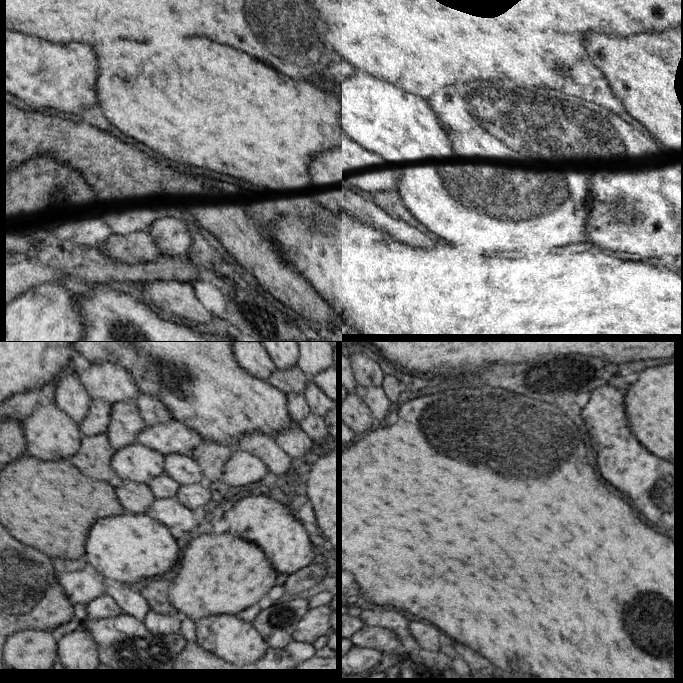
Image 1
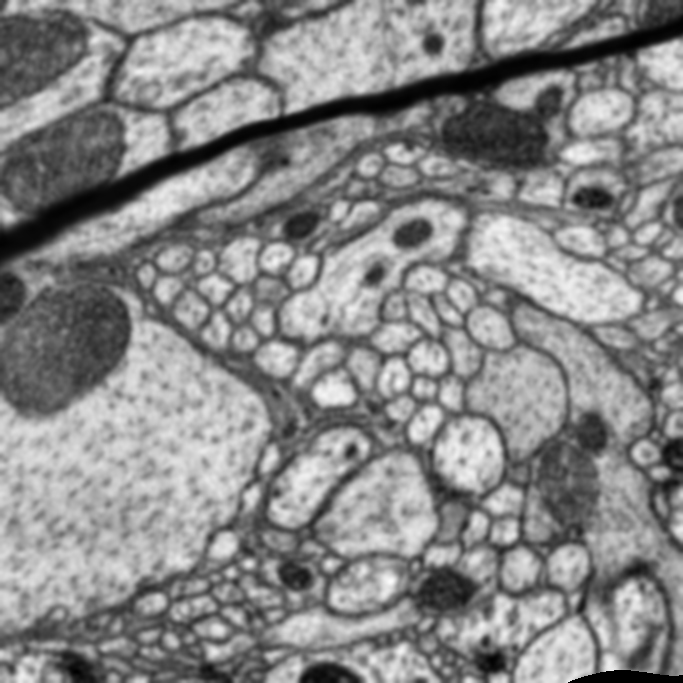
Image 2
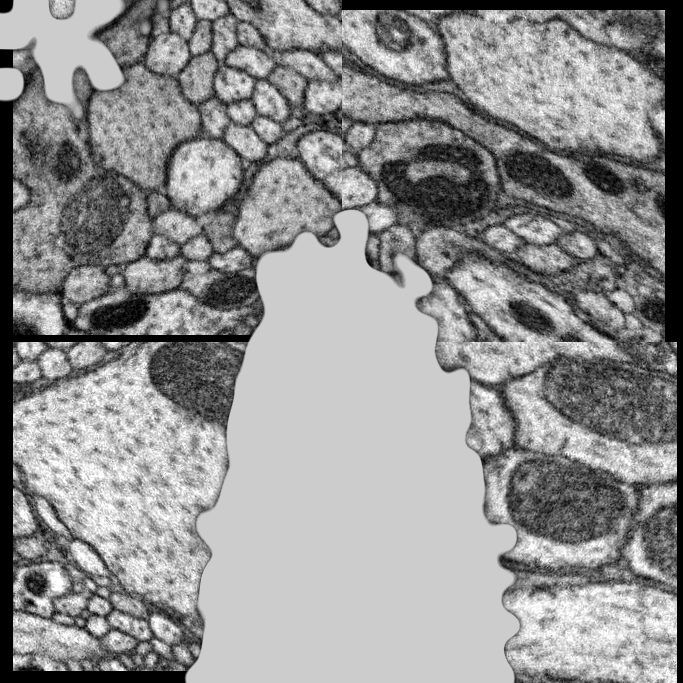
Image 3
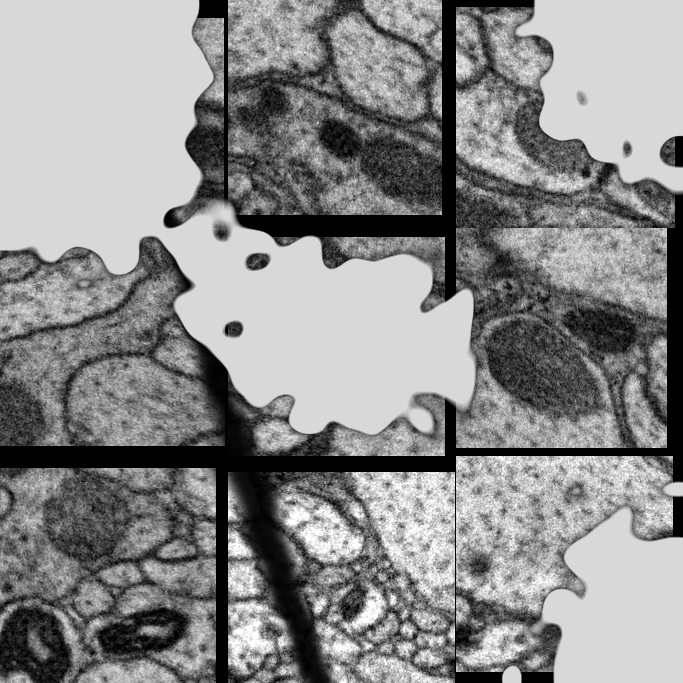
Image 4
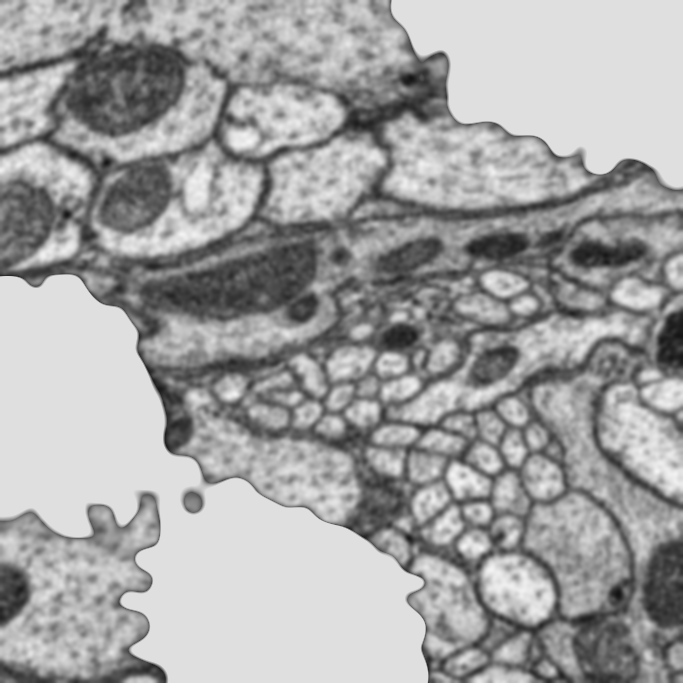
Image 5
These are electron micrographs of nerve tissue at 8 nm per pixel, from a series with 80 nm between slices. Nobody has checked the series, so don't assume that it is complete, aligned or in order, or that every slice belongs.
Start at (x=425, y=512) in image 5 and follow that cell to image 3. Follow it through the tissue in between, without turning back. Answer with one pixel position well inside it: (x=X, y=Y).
(x=268, y=101)

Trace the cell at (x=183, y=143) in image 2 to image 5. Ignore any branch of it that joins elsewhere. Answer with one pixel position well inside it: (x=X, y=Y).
(x=316, y=185)

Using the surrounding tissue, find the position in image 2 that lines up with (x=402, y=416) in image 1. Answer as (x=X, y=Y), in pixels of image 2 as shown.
(x=140, y=308)

